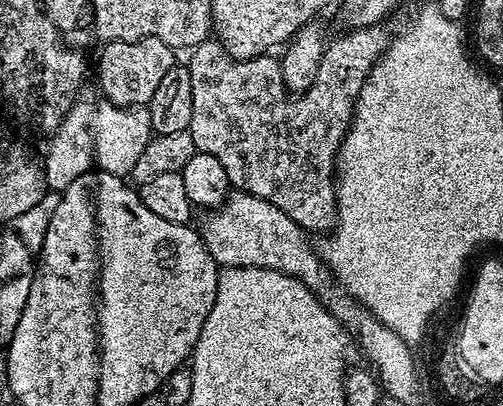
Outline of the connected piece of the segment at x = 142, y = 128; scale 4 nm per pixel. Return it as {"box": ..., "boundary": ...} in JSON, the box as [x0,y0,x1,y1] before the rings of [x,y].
{"box":[43,96,154,194],"boundary":[[[83,96],[74,99],[60,126],[48,137],[45,160],[43,156],[45,187],[58,194],[71,186],[75,178],[94,170],[128,177],[154,135],[148,111],[118,108],[108,102],[96,104],[91,97]]]}

